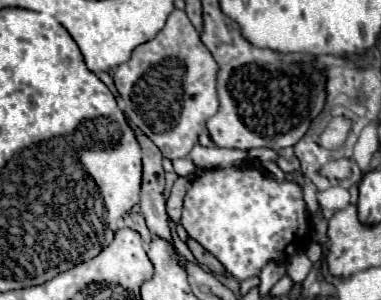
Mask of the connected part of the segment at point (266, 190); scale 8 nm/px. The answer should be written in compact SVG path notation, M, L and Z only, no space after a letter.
M243 164L239 168L213 168L203 170L191 184L183 202L181 226L197 240L207 252L211 252L237 280L253 278L261 274L261 268L269 262L283 262L297 250L297 242L307 232L307 212L301 194L301 186L293 182L275 182L255 164Z

